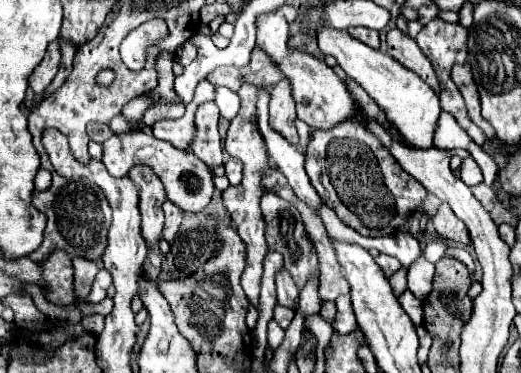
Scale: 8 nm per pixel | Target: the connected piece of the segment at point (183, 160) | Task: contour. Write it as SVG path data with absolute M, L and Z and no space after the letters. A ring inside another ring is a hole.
M122 133L122 135L112 137L106 143L102 143L102 147L104 147L102 163L106 165L110 175L124 177L124 175L128 175L132 167L146 165L162 179L168 199L172 203L176 203L182 211L198 213L212 199L214 173L194 153L178 151L176 147L170 147L170 143L162 143L160 139L154 139L154 135L146 135L146 133Z

